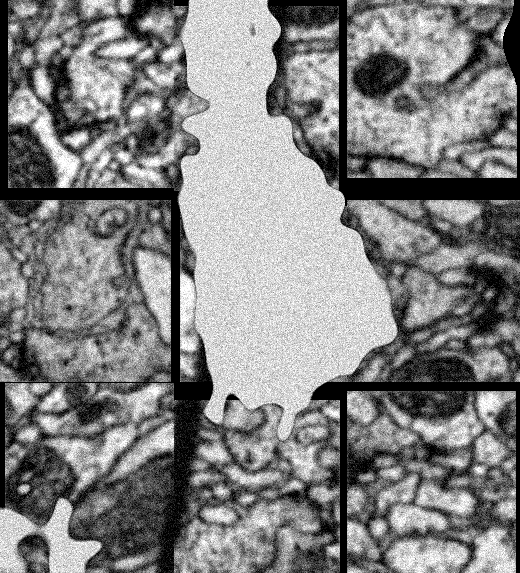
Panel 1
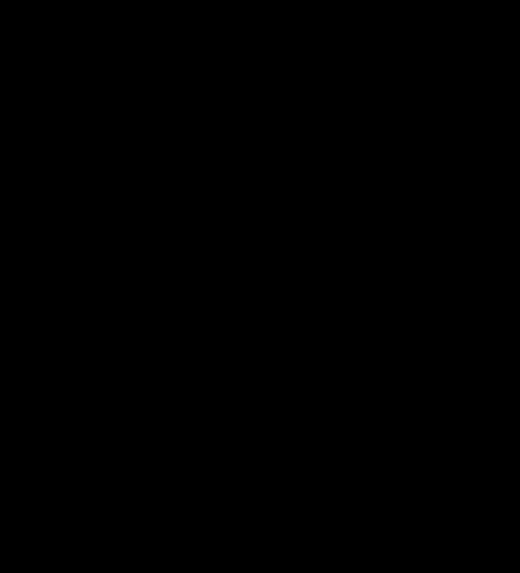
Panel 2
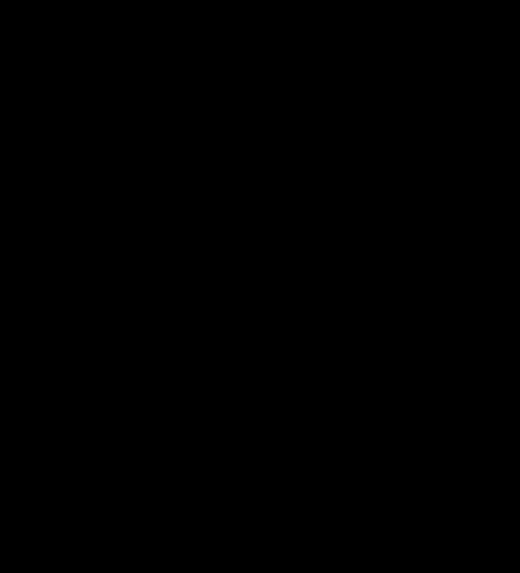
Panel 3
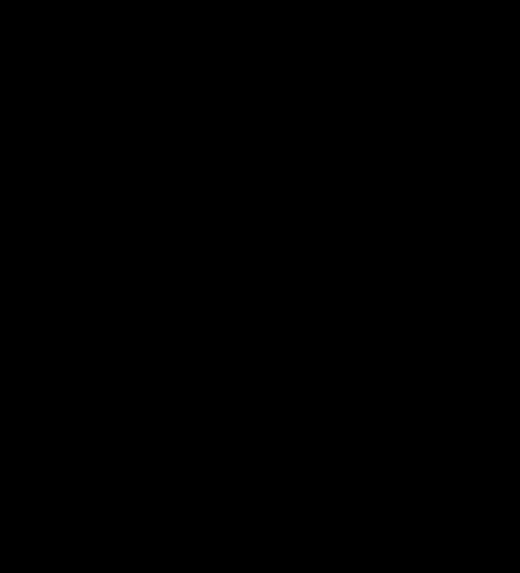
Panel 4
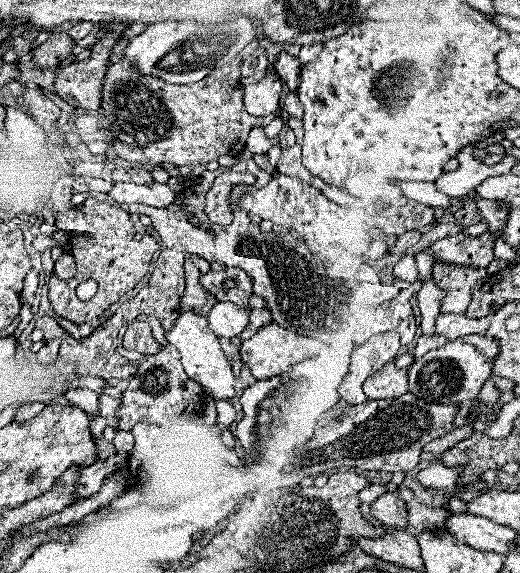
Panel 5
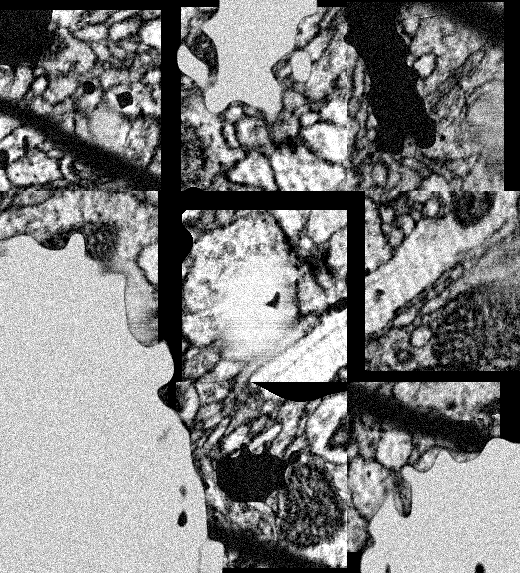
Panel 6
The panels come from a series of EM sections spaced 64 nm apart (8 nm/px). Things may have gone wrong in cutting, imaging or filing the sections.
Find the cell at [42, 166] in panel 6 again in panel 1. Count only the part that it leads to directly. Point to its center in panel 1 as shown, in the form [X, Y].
[353, 403]

